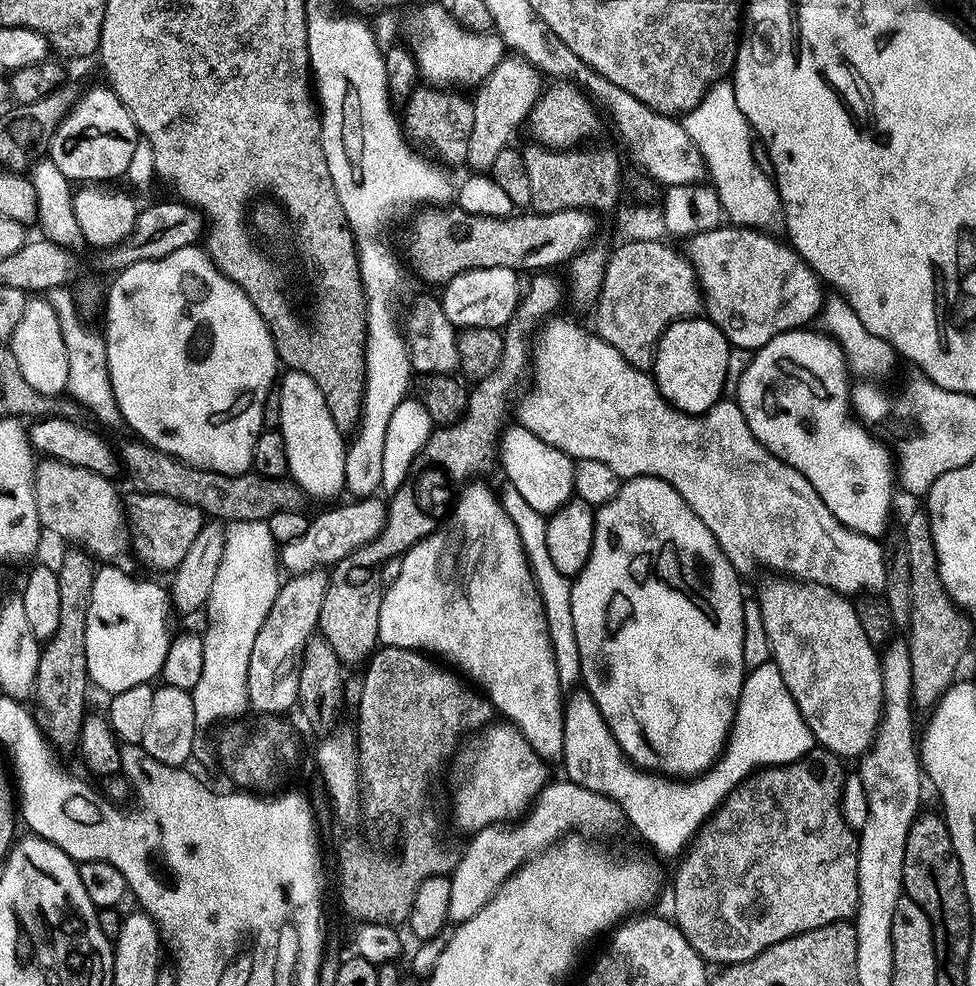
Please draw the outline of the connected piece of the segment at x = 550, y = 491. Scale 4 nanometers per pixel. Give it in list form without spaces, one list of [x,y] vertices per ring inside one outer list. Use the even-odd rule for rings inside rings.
[[[519,424],[509,425],[498,441],[498,464],[507,480],[520,491],[522,497],[540,514],[552,515],[569,501],[575,493],[573,474],[575,463],[572,457],[542,441],[530,430]]]

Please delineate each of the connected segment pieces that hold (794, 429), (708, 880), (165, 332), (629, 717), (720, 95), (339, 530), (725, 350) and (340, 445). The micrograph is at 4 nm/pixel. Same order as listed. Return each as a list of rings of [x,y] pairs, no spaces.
[[[797,330],[778,334],[766,346],[755,349],[738,382],[734,397],[746,418],[746,426],[779,460],[788,464],[814,486],[818,498],[826,502],[830,514],[845,524],[851,532],[873,538],[883,537],[892,512],[894,460],[854,415],[850,373],[843,350],[823,331]]]
[[[813,750],[801,760],[795,760],[793,764],[781,764],[775,768],[761,768],[749,776],[743,784],[738,785],[696,833],[686,855],[679,861],[681,864],[680,869],[676,872],[676,885],[672,888],[673,914],[671,913],[671,915],[674,917],[676,927],[686,938],[686,942],[690,942],[690,946],[694,946],[696,953],[709,965],[745,964],[750,958],[760,957],[762,950],[766,950],[786,938],[821,928],[827,924],[848,922],[855,917],[858,907],[860,841],[854,828],[851,828],[844,821],[844,816],[840,813],[840,799],[844,796],[844,768],[840,764],[843,764],[841,757],[832,752]]]
[[[196,246],[191,250],[173,250],[172,253],[161,255],[163,264],[160,264],[160,312],[124,312],[124,308],[112,308],[112,304],[103,301],[102,314],[104,315],[104,330],[102,337],[105,344],[106,359],[108,359],[110,382],[113,393],[117,398],[117,405],[121,410],[121,416],[125,425],[133,428],[135,435],[152,448],[175,456],[186,464],[192,464],[195,468],[214,470],[222,474],[238,476],[241,472],[247,472],[252,468],[252,451],[254,442],[260,437],[264,428],[264,403],[266,394],[273,391],[278,380],[278,357],[276,347],[272,341],[270,330],[258,314],[254,302],[240,289],[230,278],[223,276],[212,257],[203,247]]]
[[[653,476],[625,479],[616,491],[616,497],[608,504],[596,508],[594,542],[590,548],[590,558],[580,575],[571,581],[572,597],[566,600],[566,607],[574,614],[574,638],[578,638],[580,680],[583,687],[590,693],[602,718],[612,729],[612,737],[637,768],[653,774],[663,774],[668,778],[695,778],[708,771],[720,759],[724,745],[728,742],[728,733],[732,730],[746,675],[742,658],[746,596],[745,593],[740,593],[739,579],[741,580],[741,577],[735,566],[718,546],[714,534],[706,530],[702,518],[698,518],[694,510],[690,510],[687,502],[664,480],[658,480]]]
[[[731,83],[712,85],[712,89],[700,100],[700,105],[687,113],[682,123],[702,154],[710,180],[712,176],[711,183],[720,193],[723,215],[727,219],[729,216],[733,225],[742,228],[772,230],[775,224],[779,225],[782,220],[780,192],[776,189],[775,179],[760,169],[752,153],[754,133],[742,110],[738,110]]]
[[[379,495],[357,499],[352,504],[344,504],[341,508],[332,508],[321,516],[312,516],[308,522],[306,534],[295,542],[283,545],[278,552],[278,560],[283,571],[288,574],[308,574],[311,568],[334,566],[346,554],[354,549],[369,544],[380,533],[384,519],[388,517],[385,501]]]
[[[681,320],[664,331],[662,338],[657,340],[650,375],[656,381],[660,395],[673,408],[688,416],[703,416],[719,404],[724,396],[729,351],[728,340],[711,320]]]
[[[285,371],[278,380],[278,391],[282,398],[282,418],[279,431],[286,438],[286,458],[288,459],[288,476],[304,492],[305,497],[316,500],[332,500],[339,492],[345,491],[344,475],[346,474],[346,436],[334,426],[334,418],[330,418],[330,410],[326,406],[326,398],[322,398],[322,390],[314,386],[314,378],[306,378],[306,374]]]

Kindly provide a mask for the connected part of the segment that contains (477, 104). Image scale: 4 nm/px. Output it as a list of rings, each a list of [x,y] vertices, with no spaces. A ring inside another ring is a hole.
[[[508,54],[498,62],[484,83],[475,89],[476,96],[472,100],[474,114],[470,117],[472,129],[468,132],[468,145],[462,148],[462,156],[464,152],[473,173],[487,173],[494,158],[498,158],[498,154],[502,154],[502,150],[513,143],[512,134],[516,127],[519,124],[521,127],[527,121],[528,113],[542,95],[540,80],[542,73],[527,58]]]

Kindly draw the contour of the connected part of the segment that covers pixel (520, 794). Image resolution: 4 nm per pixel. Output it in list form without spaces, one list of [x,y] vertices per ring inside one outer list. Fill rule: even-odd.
[[[511,722],[499,723],[489,723],[469,739],[471,742],[458,768],[456,784],[460,789],[456,788],[452,792],[452,820],[462,831],[468,832],[467,834],[481,832],[491,824],[519,821],[527,813],[537,794],[550,783],[549,765],[533,750],[519,728]]]

